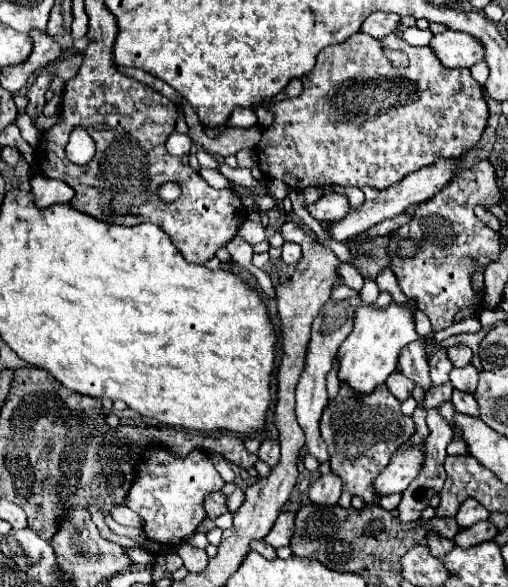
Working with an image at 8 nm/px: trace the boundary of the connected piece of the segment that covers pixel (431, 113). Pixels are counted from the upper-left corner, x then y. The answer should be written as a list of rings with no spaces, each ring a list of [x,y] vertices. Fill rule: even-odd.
[[[356,33],[352,37],[348,37],[348,41],[340,43],[340,45],[332,45],[322,49],[322,53],[318,55],[316,67],[312,73],[308,73],[304,79],[304,91],[300,97],[296,99],[284,99],[284,101],[276,101],[268,107],[268,111],[274,115],[274,121],[268,129],[262,131],[262,139],[256,145],[256,155],[258,155],[258,167],[262,169],[266,179],[280,179],[284,181],[290,189],[296,191],[304,191],[306,187],[328,187],[328,185],[340,185],[340,187],[374,187],[374,189],[388,189],[390,185],[398,183],[400,179],[404,179],[408,173],[414,173],[426,165],[432,165],[438,159],[448,159],[448,157],[462,157],[468,149],[472,149],[478,141],[480,135],[486,127],[486,119],[488,119],[488,107],[484,101],[484,91],[482,85],[478,81],[474,81],[474,77],[470,75],[470,69],[444,69],[444,65],[440,65],[440,59],[436,57],[436,53],[432,53],[432,47],[414,47],[408,45],[402,37],[398,37],[396,33],[390,33],[386,39],[376,41],[372,37],[368,37],[366,33]],[[382,47],[388,49],[400,49],[402,53],[406,53],[408,57],[408,67],[394,67],[390,63],[390,59],[382,53]]]

